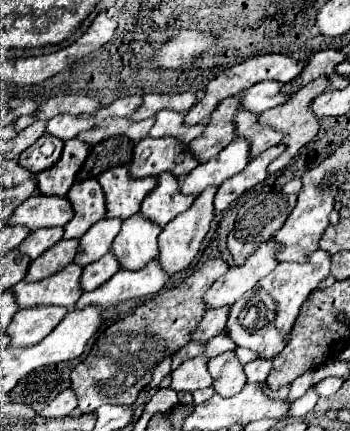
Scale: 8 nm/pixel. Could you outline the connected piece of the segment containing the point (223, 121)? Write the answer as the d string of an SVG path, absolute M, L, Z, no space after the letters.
M241 96L225 98L217 110L211 114L211 120L205 132L189 144L191 154L199 158L199 162L207 162L209 158L217 156L233 138L235 138L235 124L233 118L241 110Z

